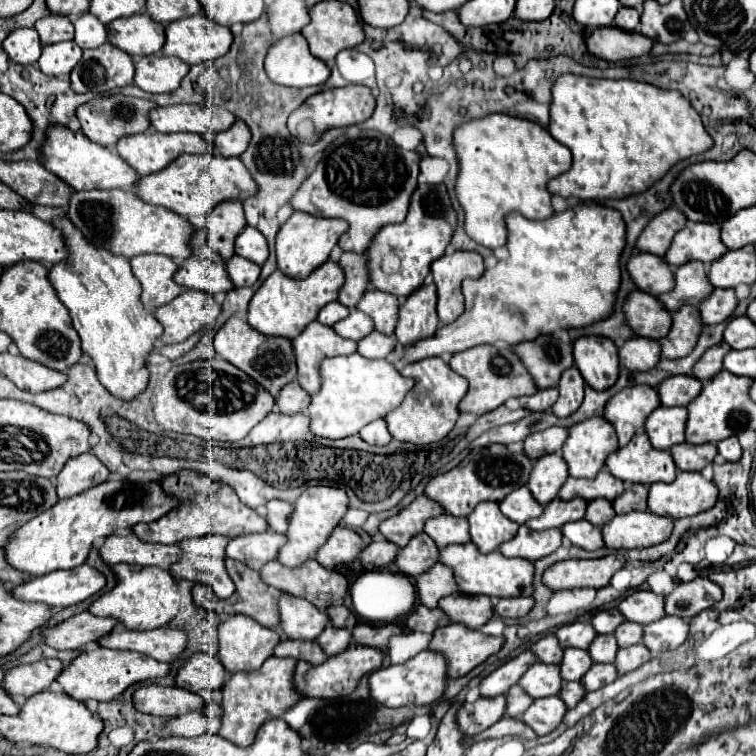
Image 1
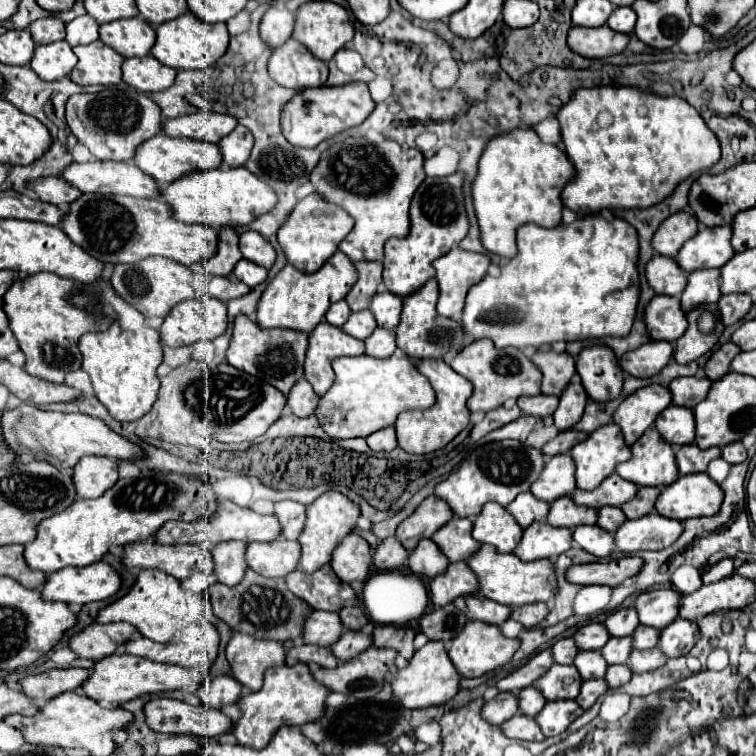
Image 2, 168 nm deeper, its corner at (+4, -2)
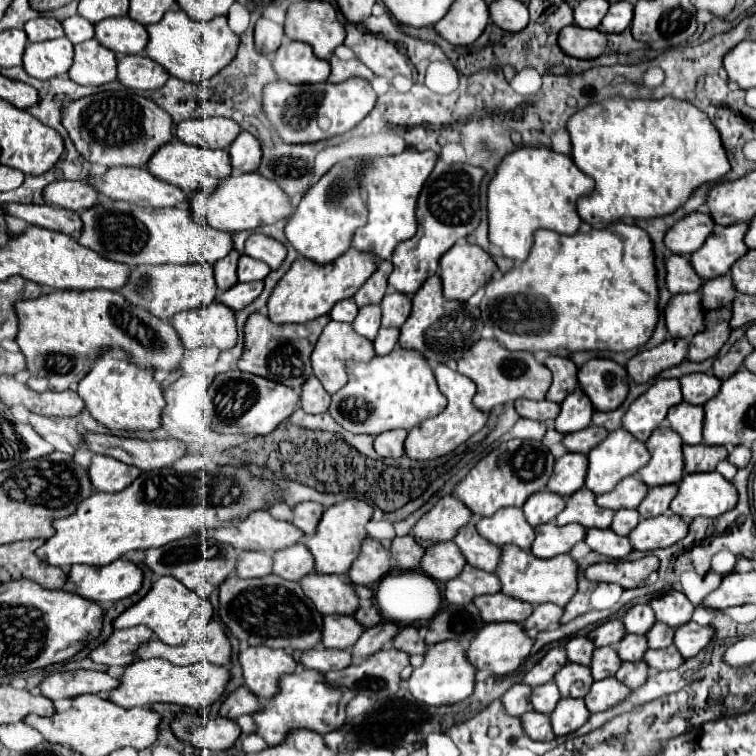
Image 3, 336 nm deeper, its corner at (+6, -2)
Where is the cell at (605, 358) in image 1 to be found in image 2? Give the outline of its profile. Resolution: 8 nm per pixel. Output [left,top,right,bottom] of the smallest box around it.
[577,345,623,403]

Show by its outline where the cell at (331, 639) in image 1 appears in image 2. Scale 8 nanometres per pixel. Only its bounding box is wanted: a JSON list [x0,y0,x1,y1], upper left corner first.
[329,629,371,661]

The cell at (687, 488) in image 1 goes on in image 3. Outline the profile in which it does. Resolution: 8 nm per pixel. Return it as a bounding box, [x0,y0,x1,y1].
[671,473,737,521]

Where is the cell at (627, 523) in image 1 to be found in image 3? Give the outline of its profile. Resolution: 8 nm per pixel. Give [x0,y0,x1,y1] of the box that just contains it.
[629,515,689,551]

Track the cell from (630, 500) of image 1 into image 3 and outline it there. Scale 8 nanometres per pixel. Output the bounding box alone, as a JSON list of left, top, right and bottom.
[639,485,679,519]

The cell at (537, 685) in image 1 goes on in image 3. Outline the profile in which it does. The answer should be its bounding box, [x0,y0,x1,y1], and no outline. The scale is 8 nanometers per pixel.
[555,663,593,697]

